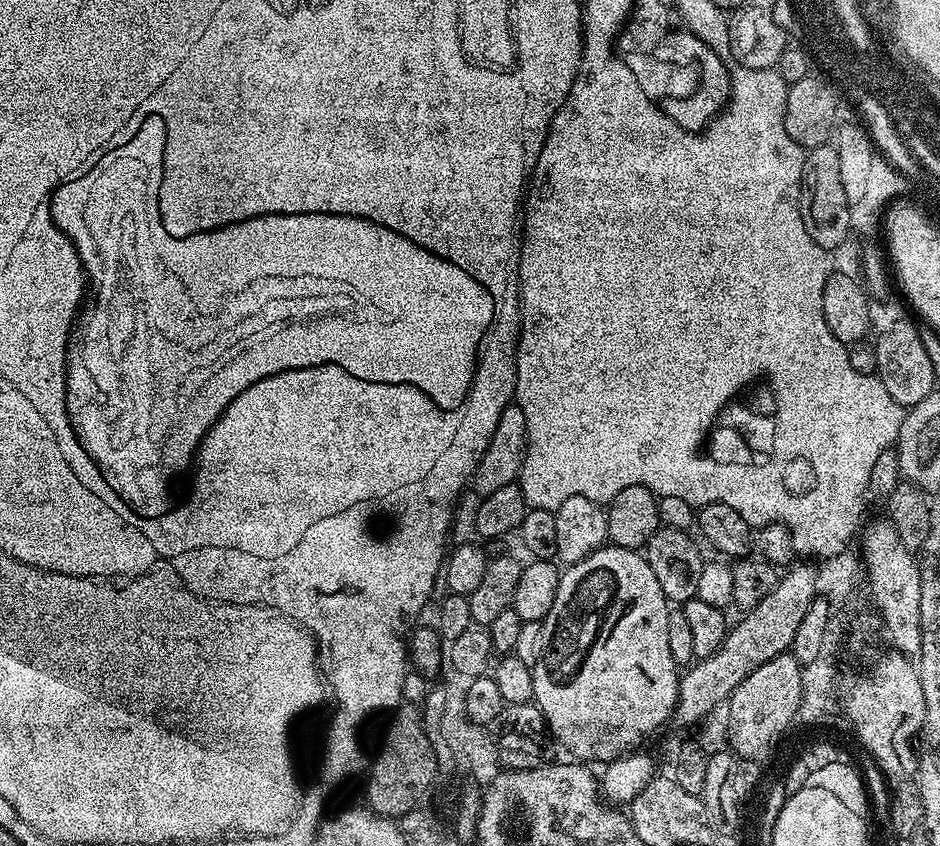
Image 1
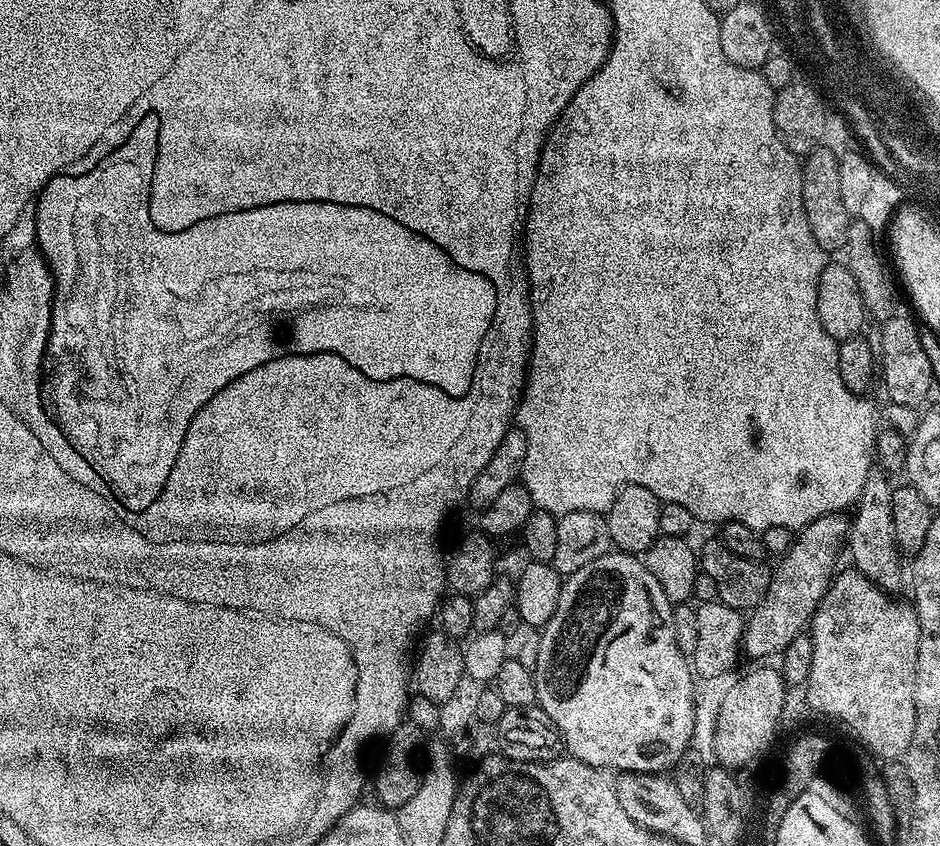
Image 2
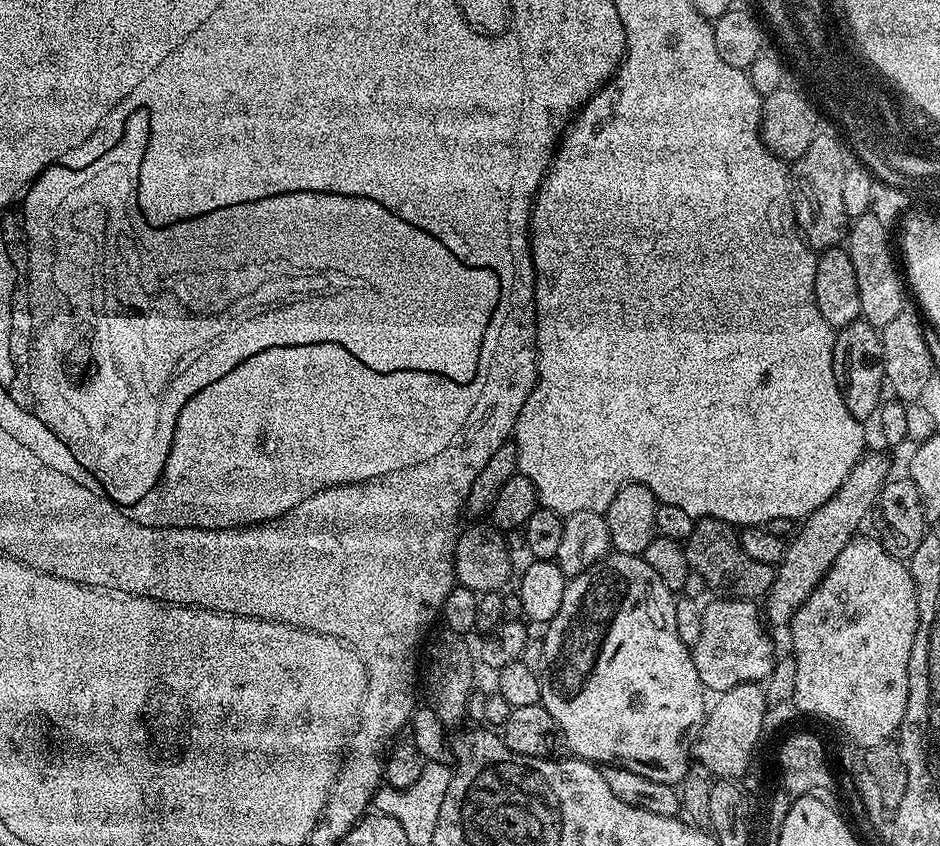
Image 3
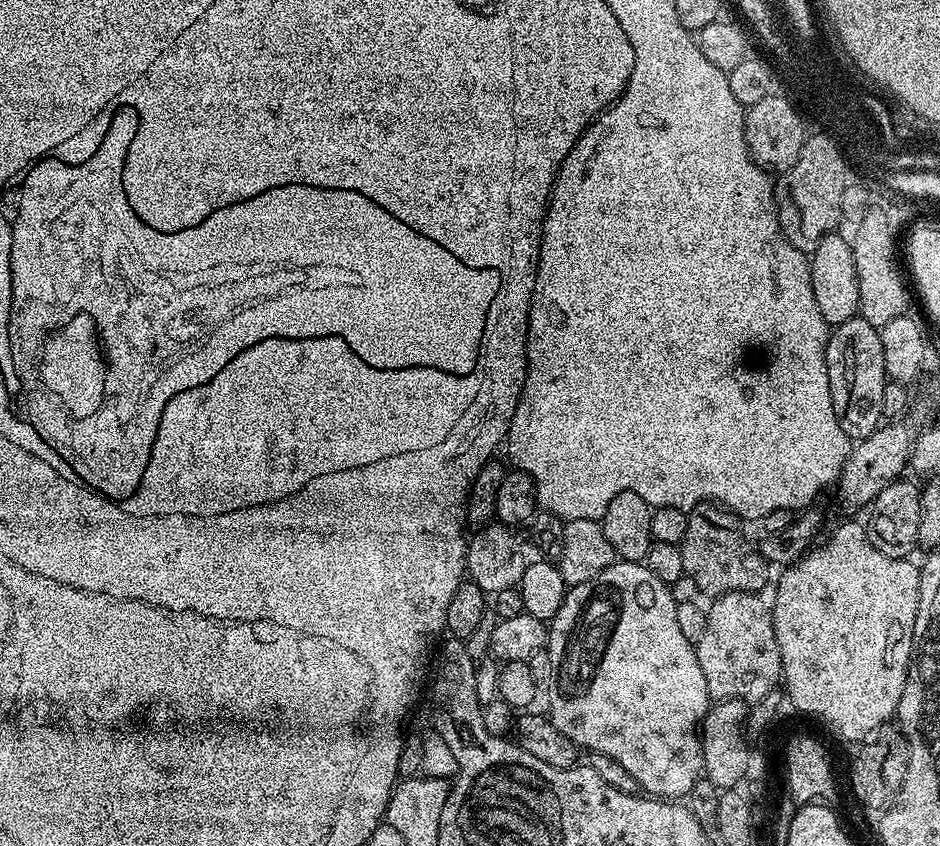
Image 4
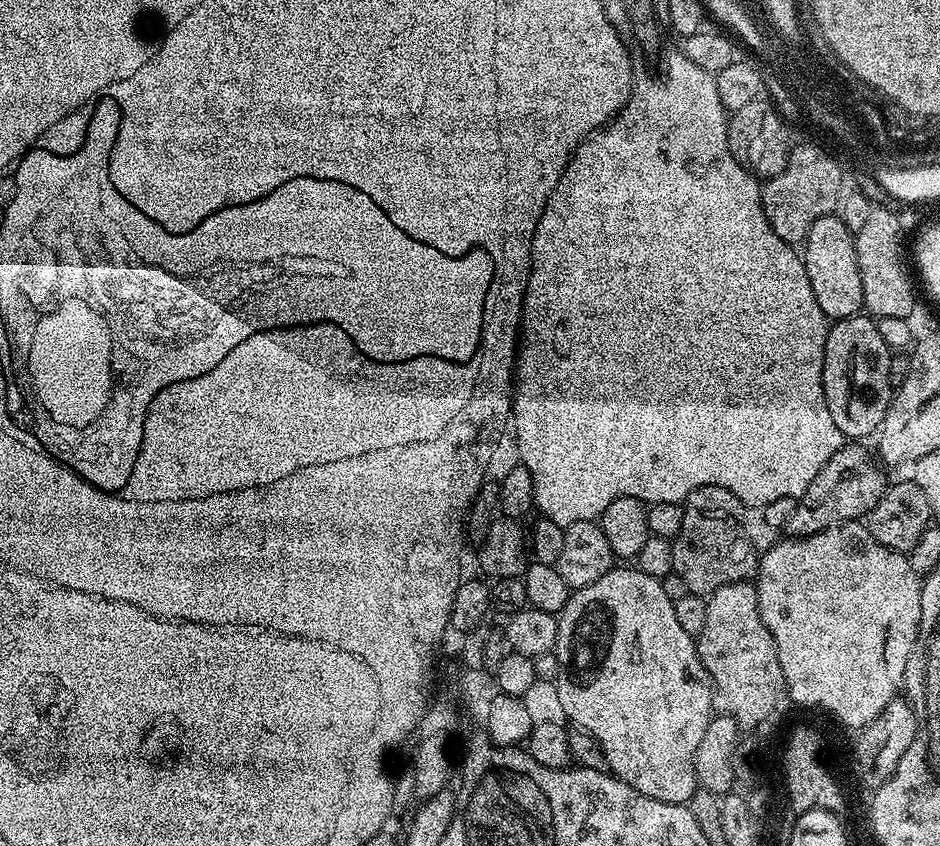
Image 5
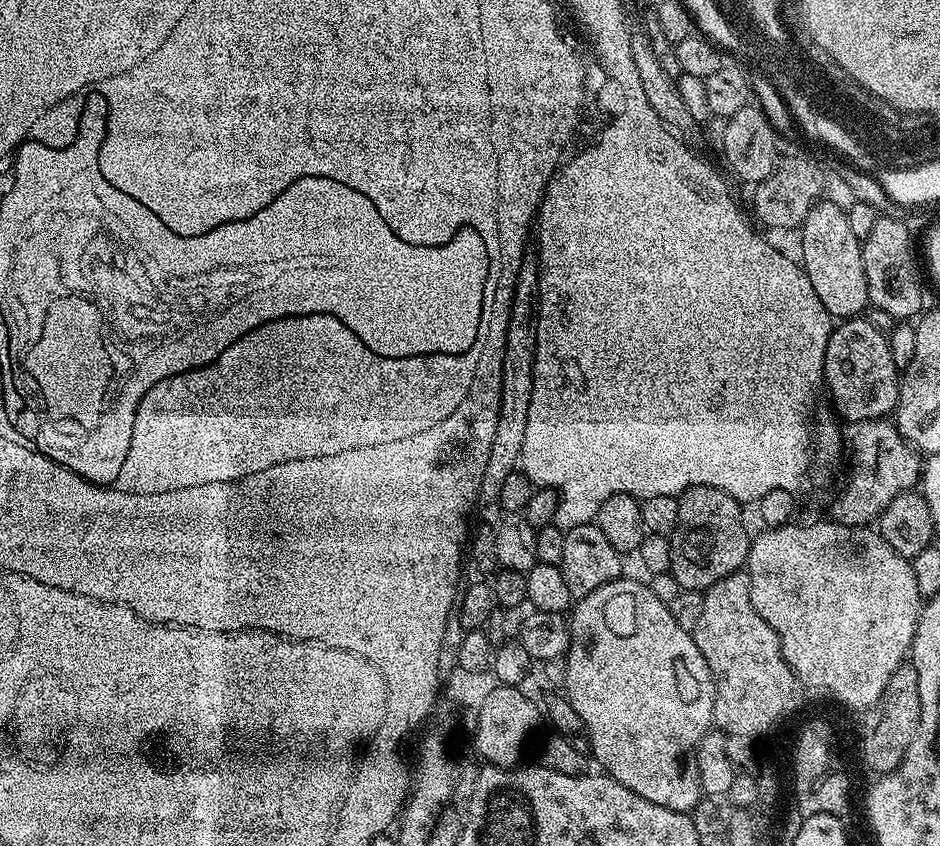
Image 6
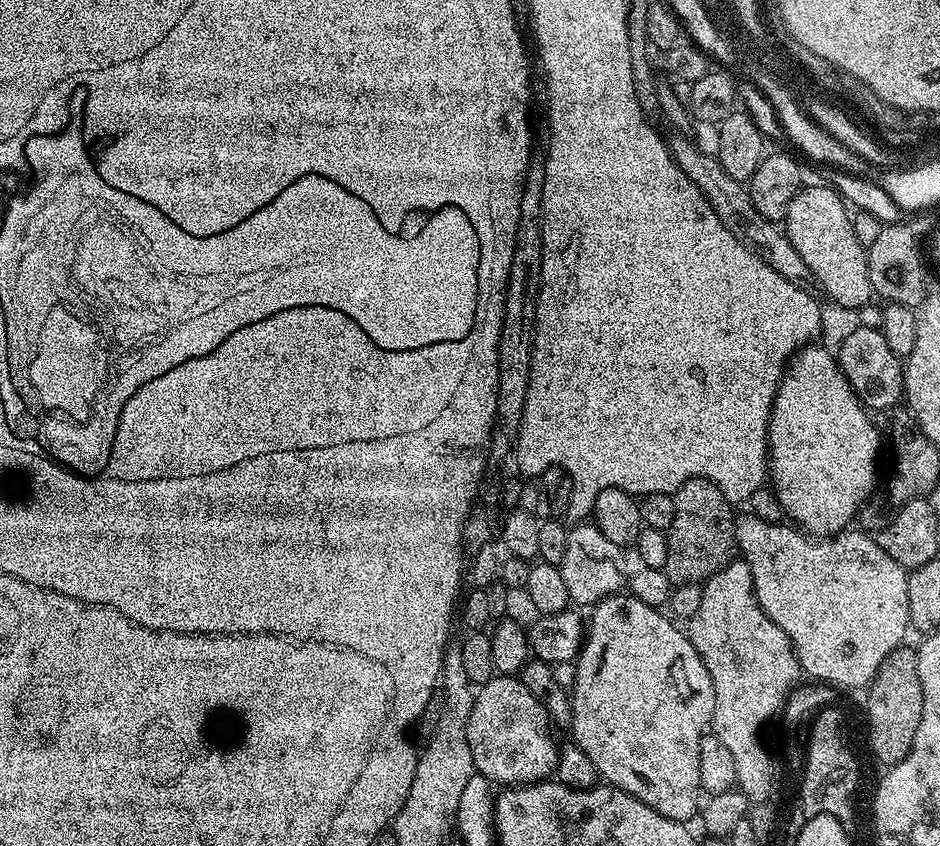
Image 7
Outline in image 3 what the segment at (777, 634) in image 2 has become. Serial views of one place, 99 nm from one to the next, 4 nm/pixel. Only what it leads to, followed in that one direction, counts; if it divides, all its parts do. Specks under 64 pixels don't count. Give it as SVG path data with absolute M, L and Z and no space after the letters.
M871 452L860 457L854 470L850 470L846 482L842 482L842 486L838 486L838 490L834 490L834 494L826 502L822 502L822 506L818 506L818 510L805 516L798 531L787 541L784 556L775 565L772 588L766 597L766 620L773 629L787 629L791 625L794 614L820 585L834 558L838 558L838 554L842 554L842 550L861 531L860 523L871 512L873 515L890 473L887 458Z

